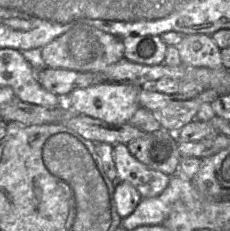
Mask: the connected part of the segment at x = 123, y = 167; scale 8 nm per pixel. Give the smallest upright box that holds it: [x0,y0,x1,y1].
[113,144,171,198]

